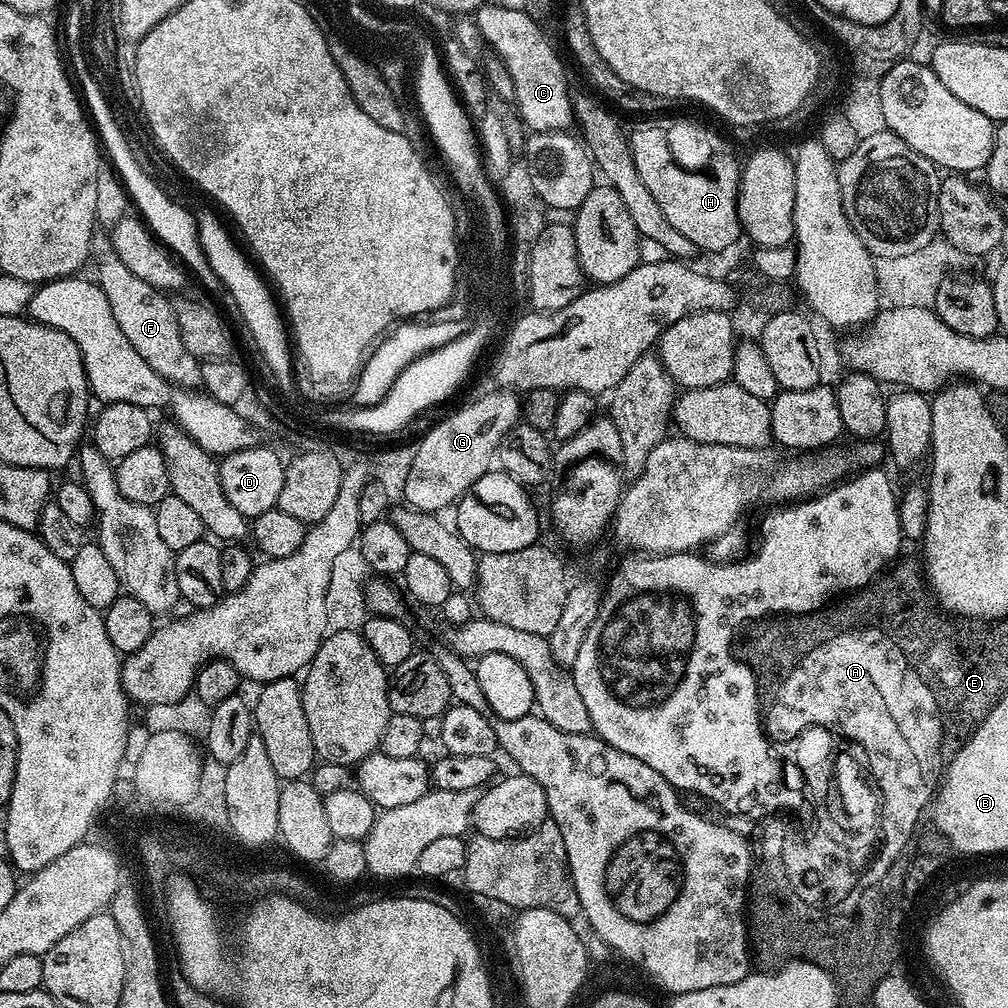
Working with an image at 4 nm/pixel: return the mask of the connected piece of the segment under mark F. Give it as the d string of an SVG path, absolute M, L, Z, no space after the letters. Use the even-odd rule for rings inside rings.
M97 230L92 233L91 255L94 264L96 260L94 279L106 294L110 310L114 310L114 322L118 322L122 334L126 334L126 342L130 342L130 346L134 346L134 350L142 354L142 359L150 366L150 370L157 372L163 380L169 380L171 384L181 388L199 389L201 361L186 350L173 301L161 289L150 286L150 282L142 282L142 278L136 277L122 263L107 231Z

